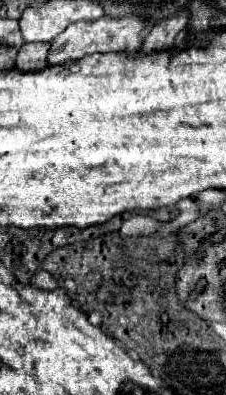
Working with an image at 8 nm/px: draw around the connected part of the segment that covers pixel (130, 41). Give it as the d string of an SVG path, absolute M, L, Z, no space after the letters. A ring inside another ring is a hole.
M125 16L125 18L99 18L93 22L75 22L71 26L67 26L67 30L63 30L53 42L51 42L51 50L47 56L49 64L63 64L67 60L79 60L87 54L95 54L95 52L137 52L141 46L141 32L143 32L145 24L141 18L137 16Z

